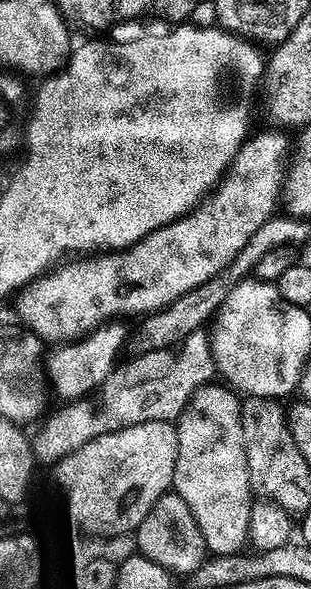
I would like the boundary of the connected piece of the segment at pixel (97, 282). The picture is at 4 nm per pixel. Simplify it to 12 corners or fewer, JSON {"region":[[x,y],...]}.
{"region":[[254,132],[196,209],[16,294],[68,343],[153,315],[223,271],[278,212],[290,157]]}

